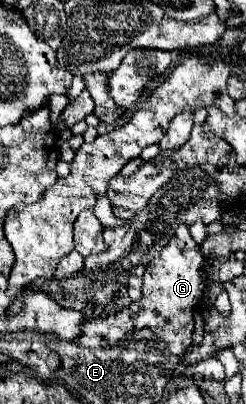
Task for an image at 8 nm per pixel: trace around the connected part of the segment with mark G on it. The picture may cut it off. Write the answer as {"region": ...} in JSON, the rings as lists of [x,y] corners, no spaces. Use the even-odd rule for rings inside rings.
{"region":[[[180,223],[170,243],[146,265],[142,299],[130,303],[114,315],[86,321],[82,325],[82,339],[76,343],[90,349],[114,347],[122,343],[130,333],[148,327],[154,333],[164,333],[164,343],[174,355],[184,355],[184,351],[190,347],[194,313],[202,307],[206,289],[208,285],[204,281],[204,255],[200,251],[200,245],[190,237],[188,225]]]}

